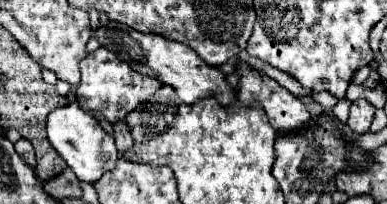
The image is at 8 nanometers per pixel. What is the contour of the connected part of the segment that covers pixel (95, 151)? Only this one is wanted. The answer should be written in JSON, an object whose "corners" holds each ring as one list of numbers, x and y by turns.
{"corners":[[77,102,57,108,47,116,47,136,53,148,59,152,59,156,67,162,67,166,75,172,81,182,95,184,105,172,113,170,119,160,113,136,107,134,93,116,85,114,85,110,81,110]]}

